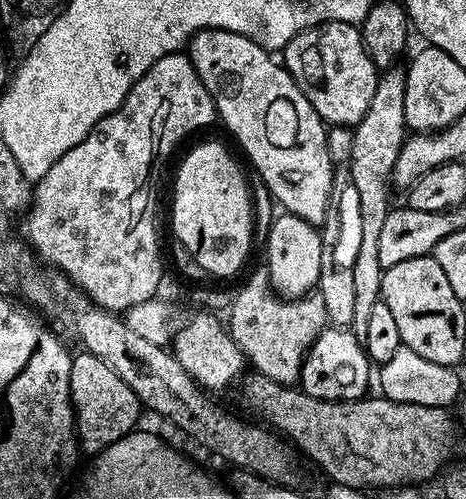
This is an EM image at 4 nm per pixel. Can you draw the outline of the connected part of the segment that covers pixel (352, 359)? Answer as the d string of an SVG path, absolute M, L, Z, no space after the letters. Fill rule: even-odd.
M328 328L321 332L321 336L317 336L317 340L309 348L299 382L304 392L317 400L355 402L368 393L367 385L370 382L372 385L373 363L367 357L364 343L354 330Z

